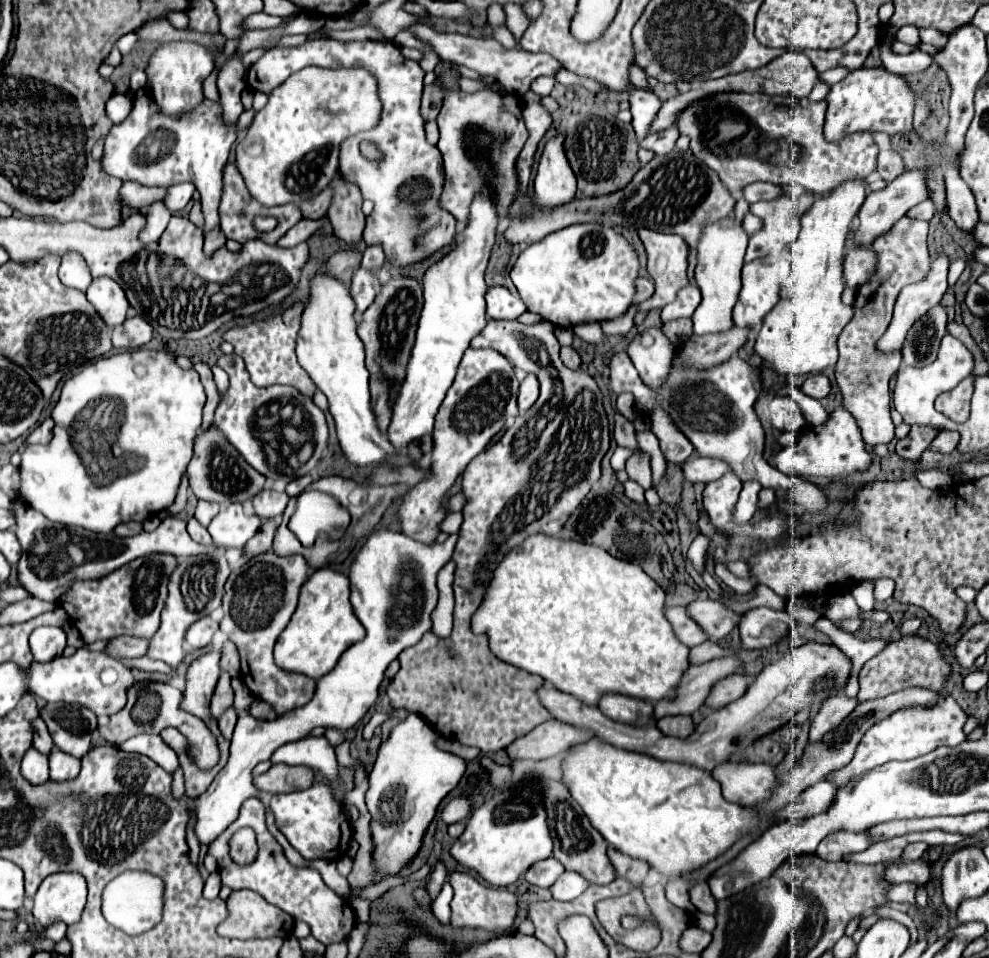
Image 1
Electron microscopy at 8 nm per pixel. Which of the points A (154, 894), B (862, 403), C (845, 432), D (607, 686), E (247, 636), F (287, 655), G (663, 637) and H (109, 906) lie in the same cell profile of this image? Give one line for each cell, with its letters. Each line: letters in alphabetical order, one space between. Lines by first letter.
A H
B
C
D G
E
F

